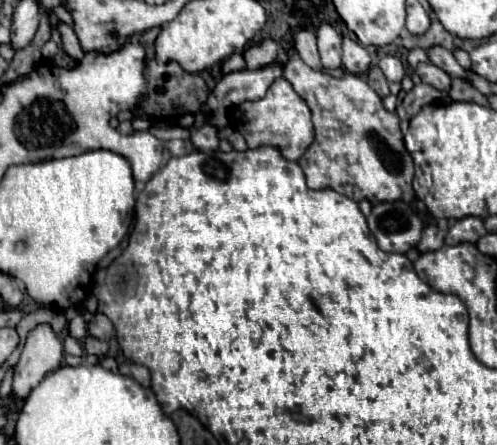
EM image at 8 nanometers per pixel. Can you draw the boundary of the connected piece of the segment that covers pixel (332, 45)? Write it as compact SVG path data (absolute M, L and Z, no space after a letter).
M323 22L317 28L317 48L319 48L321 64L325 68L329 68L329 70L341 68L341 36L327 22Z

